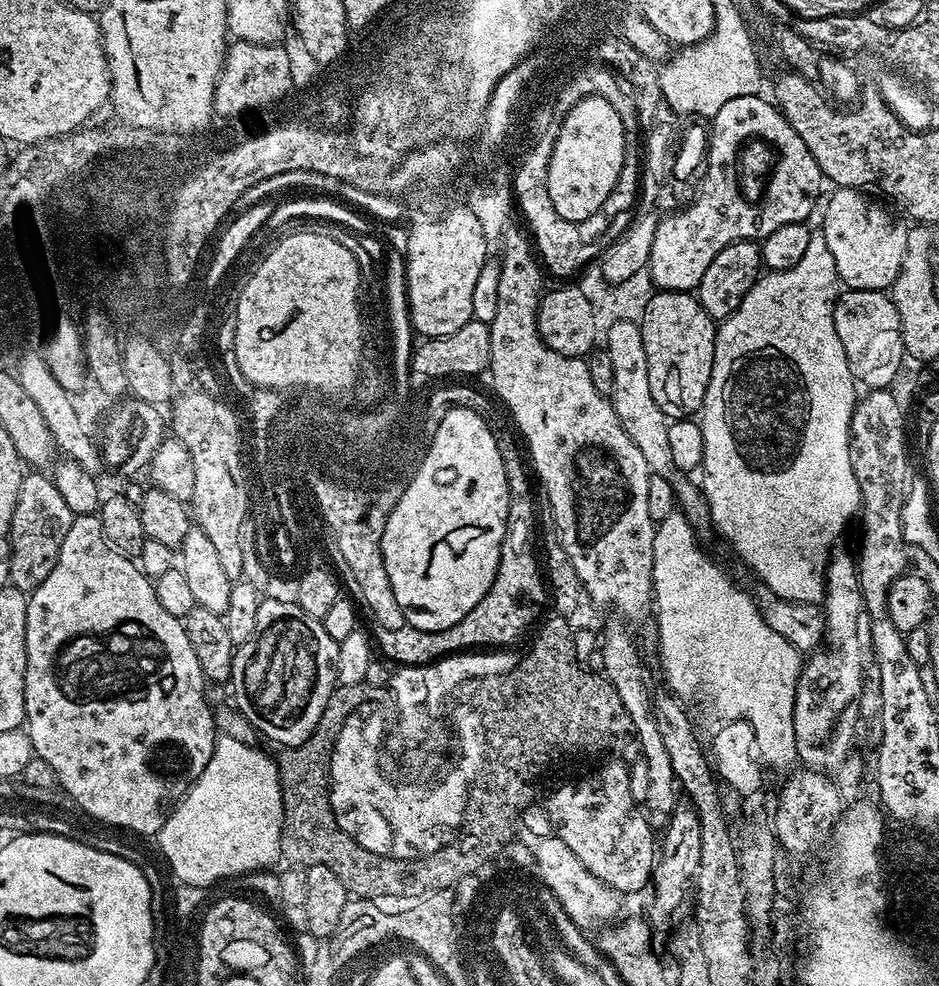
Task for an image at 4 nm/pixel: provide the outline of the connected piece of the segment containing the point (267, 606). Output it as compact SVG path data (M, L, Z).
M261 599L258 606L258 626L254 626L254 634L245 644L237 647L232 656L230 689L232 688L231 699L234 706L253 724L261 737L269 736L274 743L284 748L298 746L304 739L310 738L310 734L318 726L318 718L322 718L322 710L326 710L326 702L338 683L338 657L339 643L330 638L330 634L326 634L323 620L310 618L310 614L306 614L306 610L302 610L291 599Z

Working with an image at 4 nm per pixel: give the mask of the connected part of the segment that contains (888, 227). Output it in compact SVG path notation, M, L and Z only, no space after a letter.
M836 188L833 193L826 204L820 231L834 257L839 281L851 290L887 291L900 273L909 225L857 188Z

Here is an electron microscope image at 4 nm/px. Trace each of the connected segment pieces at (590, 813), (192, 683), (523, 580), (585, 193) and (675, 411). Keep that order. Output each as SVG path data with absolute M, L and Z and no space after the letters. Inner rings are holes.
M627 763L608 764L601 772L583 777L579 781L582 790L568 806L562 828L572 834L566 846L578 854L578 862L582 862L590 874L621 894L640 892L643 888L645 891L658 859L658 840L652 837L654 828L643 811L635 812L630 780Z
M99 515L76 516L73 519L66 539L62 541L62 554L58 554L54 570L50 570L46 582L42 582L42 586L38 586L38 590L34 590L28 596L24 719L33 753L50 762L50 770L54 770L57 785L61 789L64 787L65 794L86 815L101 820L96 821L101 825L111 826L125 833L137 832L140 836L152 838L164 825L169 812L202 774L202 770L206 770L206 762L210 762L210 754L214 754L218 733L213 705L208 705L208 700L204 697L206 681L202 674L202 666L198 666L194 646L190 646L190 638L186 638L183 619L163 608L162 602L158 602L155 583L140 573L136 563L135 559L122 555L117 548L110 546L110 542L102 534Z
M450 382L447 384L450 385L442 390L443 395L463 401L463 405L471 405L472 411L477 412L478 415L488 423L488 429L492 431L494 438L498 442L498 450L502 454L502 462L506 470L506 478L508 479L508 525L506 526L504 541L500 547L500 565L496 571L494 582L490 586L490 590L486 590L486 598L482 598L482 602L478 602L478 606L474 606L474 610L470 610L470 614L466 614L466 618L462 618L462 622L454 622L454 626L450 626L446 630L438 630L437 632L418 630L414 626L404 623L402 630L386 630L385 628L381 628L375 633L377 636L376 638L374 636L374 640L376 644L377 642L380 643L381 654L384 655L386 659L393 660L396 664L418 664L418 666L425 666L434 663L436 660L442 659L444 656L449 656L452 653L461 653L465 650L496 650L501 646L512 646L508 644L514 643L532 623L534 623L533 625L537 623L536 615L540 612L540 603L542 603L543 600L545 603L546 600L546 580L542 575L542 564L541 561L540 564L536 561L538 540L536 544L536 520L532 517L536 512L536 508L532 505L532 488L528 485L528 476L530 480L530 472L526 467L526 460L522 452L522 457L520 457L520 452L516 449L517 437L510 431L501 409L497 407L491 399L488 401L478 389L471 388L471 386L468 385L471 383Z
M587 95L570 108L564 112L560 133L546 167L554 210L558 210L564 220L578 225L600 209L602 202L610 198L614 182L618 182L622 170L623 130L622 119L606 98Z
M653 291L645 304L638 320L642 334L642 346L646 346L646 371L650 373L650 390L654 393L654 402L672 420L687 420L695 417L704 407L706 386L710 386L710 374L714 366L714 346L716 329L710 314L700 305L699 299L692 292Z

